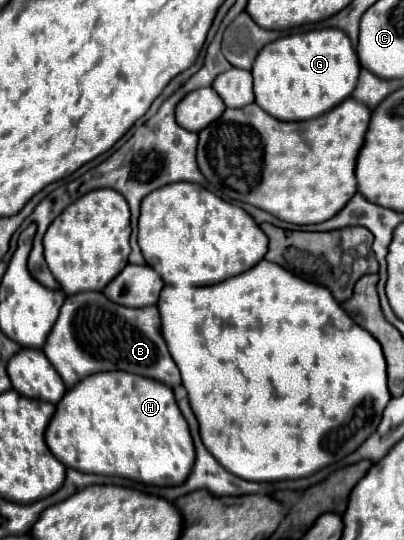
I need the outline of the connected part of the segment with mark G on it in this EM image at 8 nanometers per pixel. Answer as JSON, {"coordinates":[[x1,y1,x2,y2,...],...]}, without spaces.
{"coordinates":[[322,28,284,36,264,46,254,60,256,104,278,120,312,120,346,100,356,88,358,74,358,56,342,30]]}

